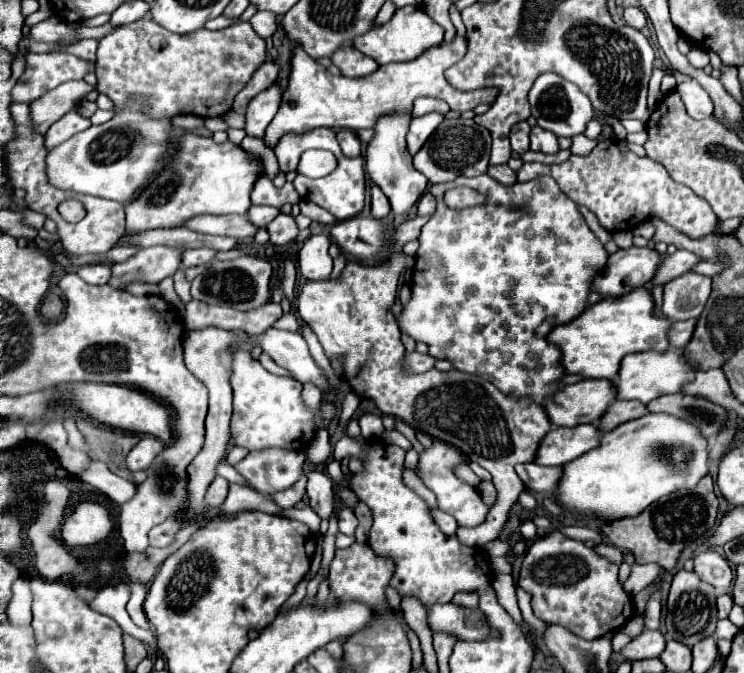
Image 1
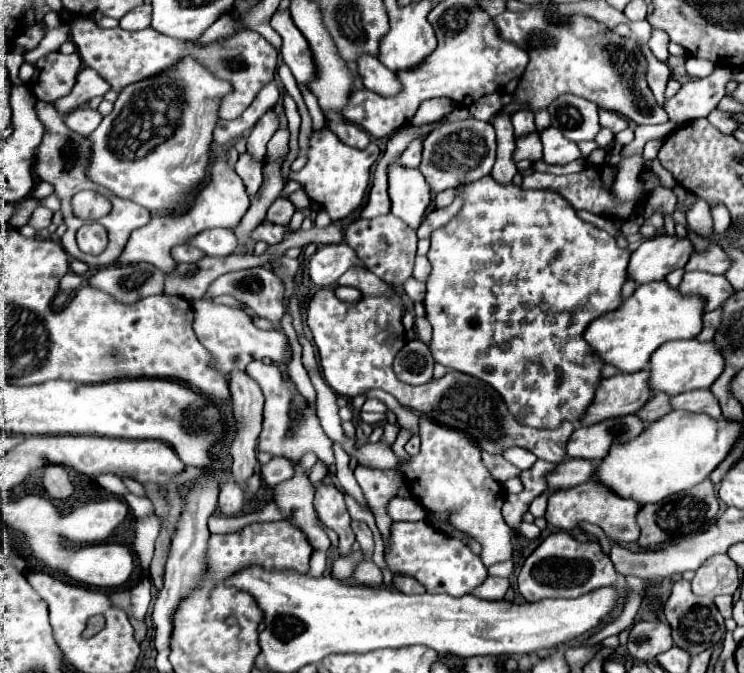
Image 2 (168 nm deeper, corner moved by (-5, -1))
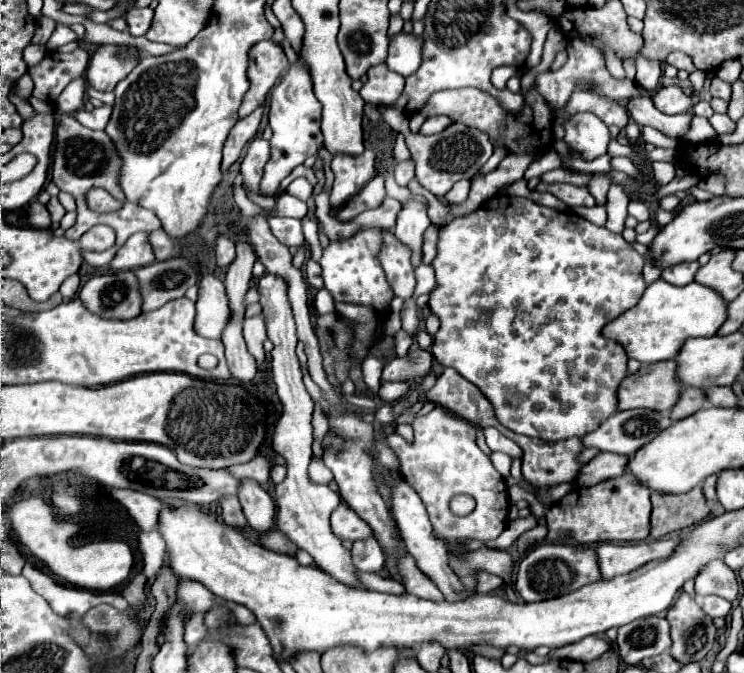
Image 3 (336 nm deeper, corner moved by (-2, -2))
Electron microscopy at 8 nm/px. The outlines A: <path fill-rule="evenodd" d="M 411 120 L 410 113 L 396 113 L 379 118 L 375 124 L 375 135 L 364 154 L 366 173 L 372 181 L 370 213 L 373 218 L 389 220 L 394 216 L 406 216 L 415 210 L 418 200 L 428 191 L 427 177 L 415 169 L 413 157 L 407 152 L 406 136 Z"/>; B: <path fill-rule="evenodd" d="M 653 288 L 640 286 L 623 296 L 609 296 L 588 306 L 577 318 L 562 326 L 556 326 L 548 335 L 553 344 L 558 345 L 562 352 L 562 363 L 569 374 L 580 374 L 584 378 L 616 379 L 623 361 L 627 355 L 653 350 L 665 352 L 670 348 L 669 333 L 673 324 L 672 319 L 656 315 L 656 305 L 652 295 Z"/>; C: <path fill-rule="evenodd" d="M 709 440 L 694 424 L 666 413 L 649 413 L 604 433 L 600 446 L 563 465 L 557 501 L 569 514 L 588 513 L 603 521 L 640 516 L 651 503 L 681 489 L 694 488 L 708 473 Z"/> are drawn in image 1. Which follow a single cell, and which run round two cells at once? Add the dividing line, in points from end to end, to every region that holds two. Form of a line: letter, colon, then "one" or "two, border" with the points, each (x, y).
A: two, border (372, 183), (380, 189), (388, 200), (391, 217)
B: one
C: one

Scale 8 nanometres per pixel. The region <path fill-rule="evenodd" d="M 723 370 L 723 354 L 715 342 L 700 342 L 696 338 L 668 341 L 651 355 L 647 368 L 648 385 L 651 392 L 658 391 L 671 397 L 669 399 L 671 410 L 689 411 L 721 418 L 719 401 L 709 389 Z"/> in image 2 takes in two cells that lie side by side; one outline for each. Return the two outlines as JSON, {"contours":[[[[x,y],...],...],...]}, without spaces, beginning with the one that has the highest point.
{"contours":[[[[696,338],[668,341],[651,355],[647,368],[651,392],[666,393],[671,398],[677,394],[699,389],[710,389],[724,370],[724,359],[715,342],[700,342]]],[[[699,389],[677,394],[669,399],[671,410],[689,411],[721,418],[721,407],[716,396],[708,389]]]]}

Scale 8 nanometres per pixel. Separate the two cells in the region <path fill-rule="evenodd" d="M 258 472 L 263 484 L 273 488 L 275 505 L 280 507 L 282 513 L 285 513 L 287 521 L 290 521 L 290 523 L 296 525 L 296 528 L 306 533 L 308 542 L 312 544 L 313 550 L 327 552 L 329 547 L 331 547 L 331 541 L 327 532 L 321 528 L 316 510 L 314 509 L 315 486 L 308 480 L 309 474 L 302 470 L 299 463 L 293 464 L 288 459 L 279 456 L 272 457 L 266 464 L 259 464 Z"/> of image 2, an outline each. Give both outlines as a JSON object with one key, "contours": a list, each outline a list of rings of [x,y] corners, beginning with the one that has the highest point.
{"contours":[[[[274,456],[268,463],[259,464],[258,472],[264,485],[276,487],[284,481],[289,481],[295,474],[294,464],[284,457]]],[[[299,463],[294,464],[295,474],[289,481],[284,481],[273,487],[273,500],[280,507],[296,528],[304,531],[313,550],[327,552],[331,541],[327,532],[323,531],[314,509],[315,486],[311,484],[309,474],[306,474]]]]}

